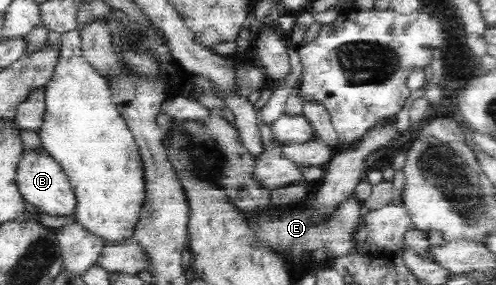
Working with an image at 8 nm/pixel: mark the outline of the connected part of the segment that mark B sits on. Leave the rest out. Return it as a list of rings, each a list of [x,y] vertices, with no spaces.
[[[42,149],[25,150],[25,154],[19,162],[19,168],[17,168],[16,179],[23,198],[38,208],[39,211],[55,216],[76,214],[77,198],[67,173],[56,160],[53,160]]]

